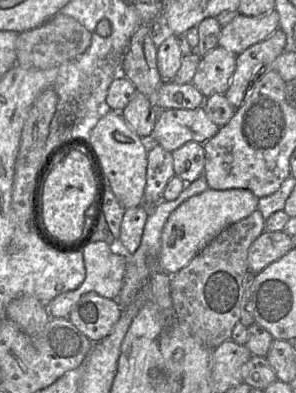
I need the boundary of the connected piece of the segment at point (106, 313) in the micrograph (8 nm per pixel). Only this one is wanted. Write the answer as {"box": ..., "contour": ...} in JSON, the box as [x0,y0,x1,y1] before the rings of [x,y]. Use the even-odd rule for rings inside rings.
{"box":[67,292,121,343],"contour":[[[89,292],[73,306],[67,318],[88,339],[97,343],[110,334],[121,313],[117,300]]]}

